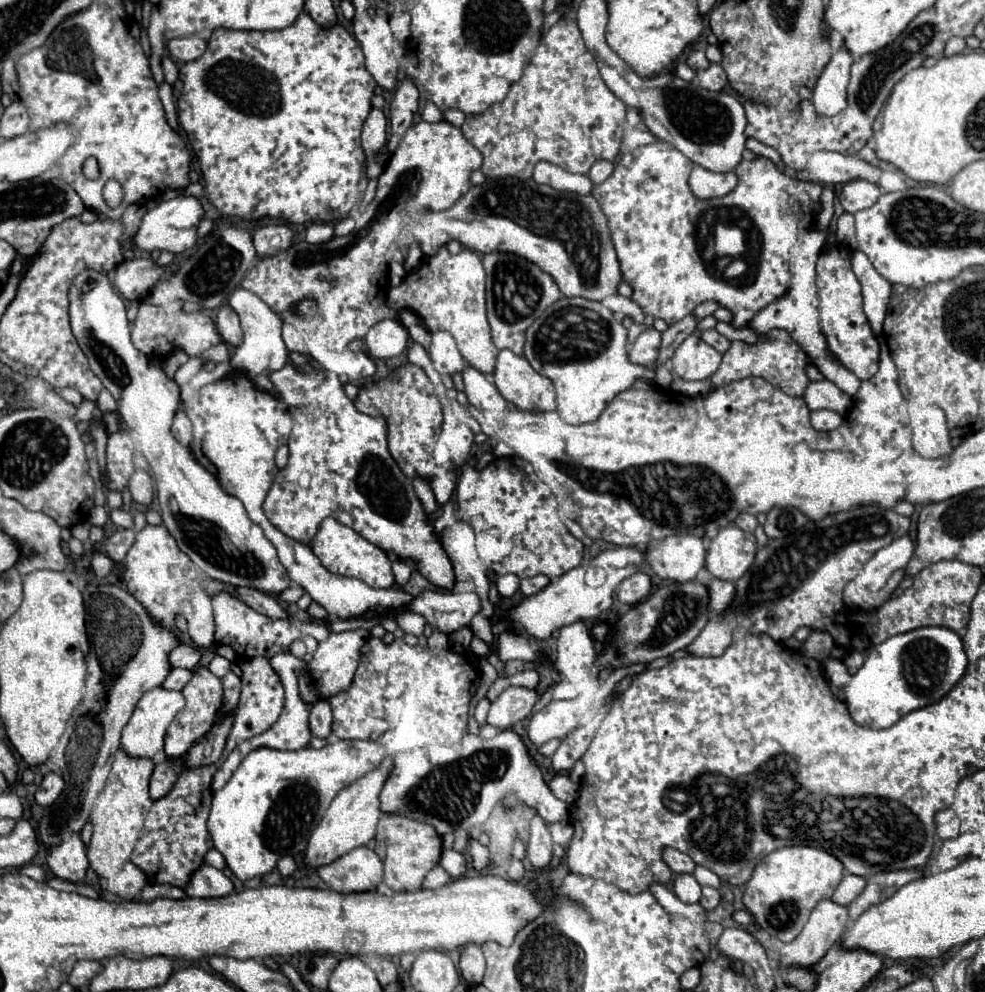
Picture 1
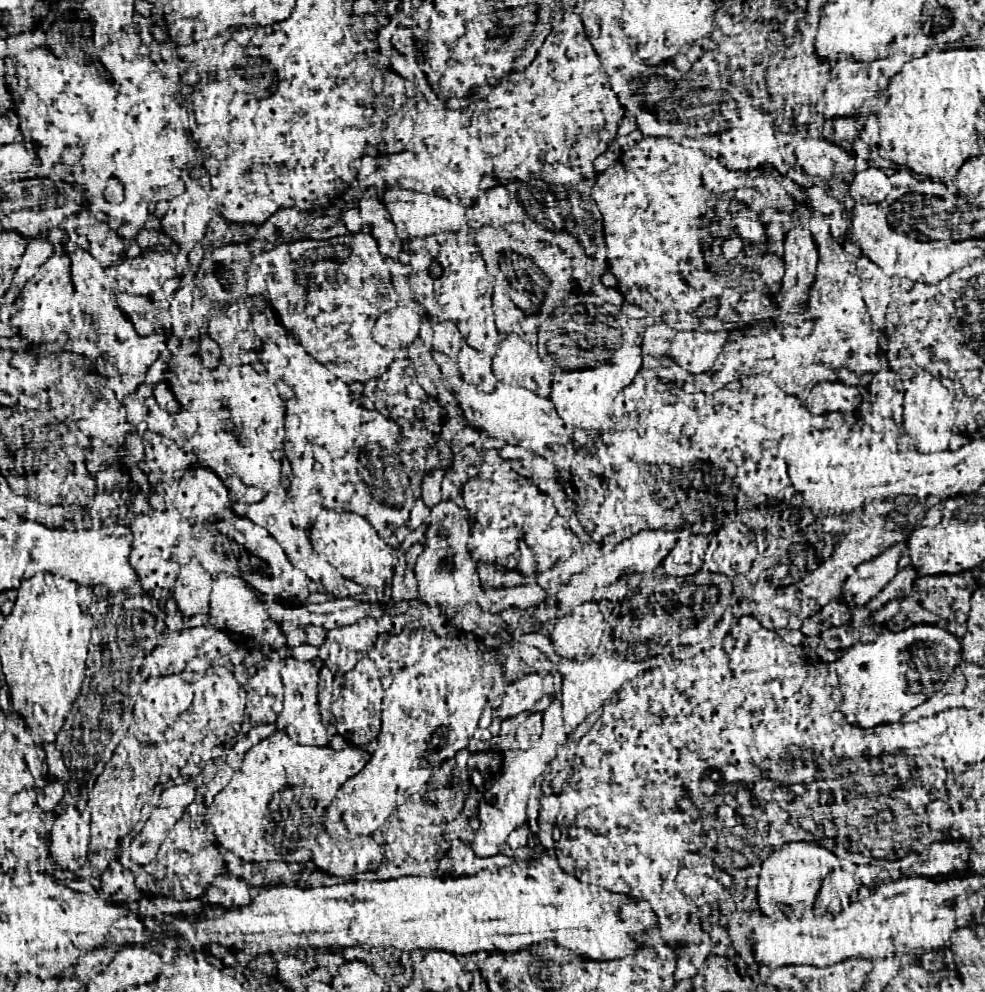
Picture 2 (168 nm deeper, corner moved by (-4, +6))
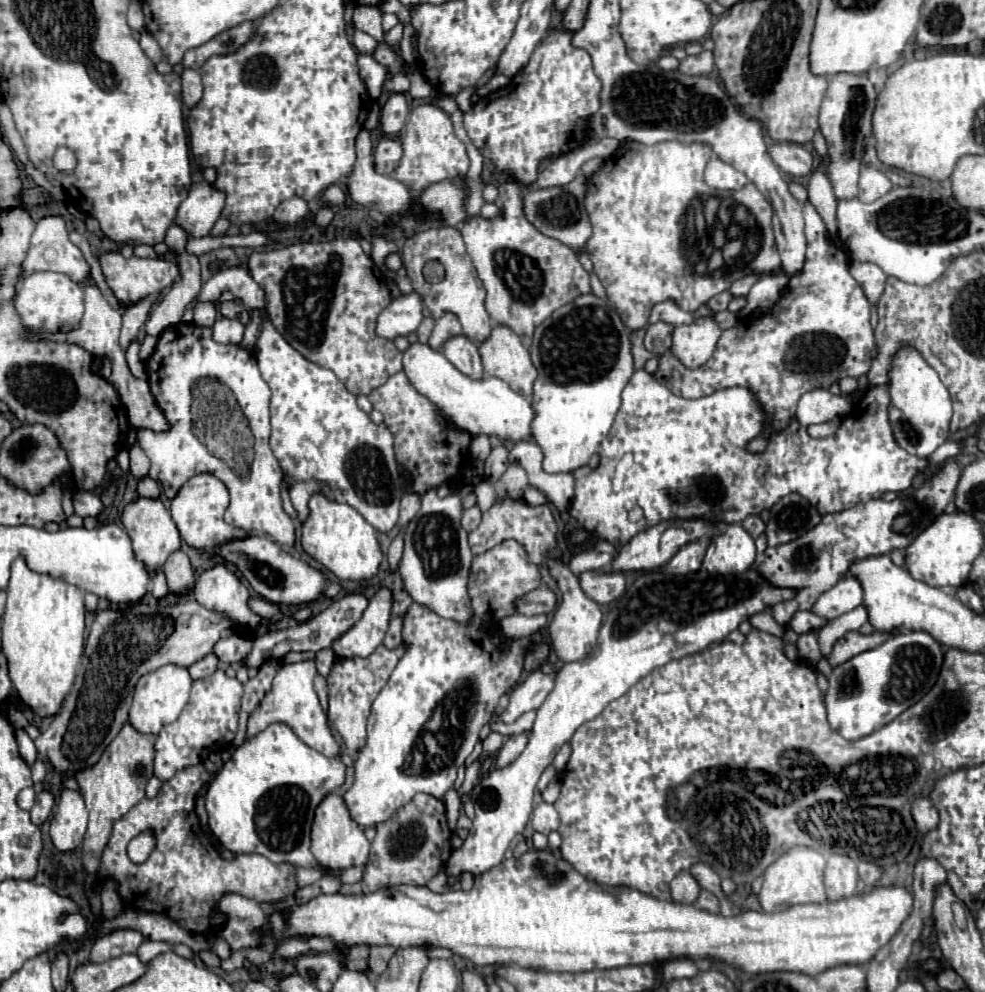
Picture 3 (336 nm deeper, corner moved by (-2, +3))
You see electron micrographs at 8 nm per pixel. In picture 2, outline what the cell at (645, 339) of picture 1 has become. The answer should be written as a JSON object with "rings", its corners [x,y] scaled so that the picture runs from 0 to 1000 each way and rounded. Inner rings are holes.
{"rings":[[[665,325],[655,331],[651,339],[651,353],[663,361],[673,361],[679,355],[679,345],[683,339],[683,331],[679,331],[675,325]]]}

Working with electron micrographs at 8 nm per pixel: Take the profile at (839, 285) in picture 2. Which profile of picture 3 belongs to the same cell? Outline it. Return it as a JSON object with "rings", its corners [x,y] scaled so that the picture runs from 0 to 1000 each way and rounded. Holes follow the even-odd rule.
{"rings":[[[821,203],[815,209],[815,217],[817,217],[817,237],[819,237],[819,263],[817,263],[815,273],[801,283],[795,299],[787,305],[785,314],[777,318],[756,320],[744,332],[734,334],[728,346],[728,354],[724,356],[720,366],[716,366],[716,370],[697,372],[677,354],[675,358],[669,360],[669,372],[665,376],[665,382],[669,386],[675,386],[675,390],[679,390],[685,398],[689,396],[695,402],[722,398],[736,390],[760,390],[762,394],[766,394],[766,398],[773,402],[773,406],[787,420],[789,426],[781,426],[781,432],[777,434],[777,439],[760,447],[760,455],[764,457],[773,457],[777,453],[779,439],[783,432],[797,430],[801,420],[807,418],[809,406],[815,396],[829,390],[842,392],[844,386],[850,386],[856,380],[870,382],[878,378],[884,370],[884,352],[888,348],[886,332],[882,326],[884,307],[878,301],[872,285],[862,275],[860,255],[842,241],[842,235],[834,217],[827,213],[827,209]]]}

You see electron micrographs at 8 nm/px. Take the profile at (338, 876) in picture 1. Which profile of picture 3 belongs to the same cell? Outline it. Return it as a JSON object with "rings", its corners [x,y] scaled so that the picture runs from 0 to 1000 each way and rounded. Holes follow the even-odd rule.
{"rings":[[[332,801],[326,811],[320,818],[320,828],[318,828],[318,838],[316,838],[316,860],[320,862],[322,870],[328,876],[354,876],[354,874],[371,874],[375,868],[375,854],[377,850],[373,848],[371,840],[354,826],[354,820],[350,818],[350,809],[346,801]]]}

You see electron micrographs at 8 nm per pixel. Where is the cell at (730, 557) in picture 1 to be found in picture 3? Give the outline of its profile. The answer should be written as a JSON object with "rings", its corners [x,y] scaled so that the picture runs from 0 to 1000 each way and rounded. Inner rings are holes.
{"rings":[[[748,527],[723,545],[716,557],[713,573],[722,579],[756,578],[766,566],[766,545]]]}

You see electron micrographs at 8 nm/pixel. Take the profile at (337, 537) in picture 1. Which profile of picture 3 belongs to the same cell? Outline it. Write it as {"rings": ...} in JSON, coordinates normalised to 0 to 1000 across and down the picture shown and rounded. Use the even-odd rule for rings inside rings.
{"rings":[[[324,497],[316,501],[314,513],[316,513],[314,523],[308,527],[306,533],[308,553],[328,572],[340,578],[346,586],[379,584],[389,566],[389,555],[383,545],[383,535],[358,511],[334,505]]]}

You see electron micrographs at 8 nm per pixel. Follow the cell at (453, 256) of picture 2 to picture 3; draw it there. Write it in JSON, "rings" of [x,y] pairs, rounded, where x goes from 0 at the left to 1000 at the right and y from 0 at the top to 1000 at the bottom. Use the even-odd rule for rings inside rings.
{"rings":[[[456,227],[436,229],[436,231],[429,231],[429,233],[423,233],[421,237],[417,237],[411,243],[407,255],[409,255],[409,267],[413,271],[417,285],[419,285],[419,291],[427,297],[429,307],[438,314],[438,320],[446,322],[450,316],[464,318],[464,322],[470,330],[470,338],[480,342],[484,348],[488,348],[498,338],[501,326],[496,322],[496,316],[492,314],[492,289],[482,275],[480,263],[472,251],[468,235]],[[440,261],[448,263],[452,269],[452,281],[448,285],[442,285],[442,287],[434,285],[429,281],[429,275],[427,275],[429,267],[434,263],[440,263]]]}

